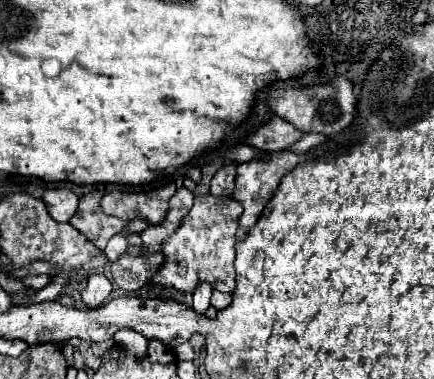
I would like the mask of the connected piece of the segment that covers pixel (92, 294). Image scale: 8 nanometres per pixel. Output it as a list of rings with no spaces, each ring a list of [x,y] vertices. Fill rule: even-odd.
[[[92,274],[88,278],[88,286],[82,292],[82,300],[90,306],[90,308],[98,308],[112,292],[112,284],[104,274]]]

